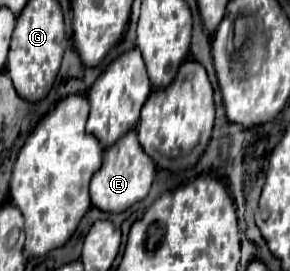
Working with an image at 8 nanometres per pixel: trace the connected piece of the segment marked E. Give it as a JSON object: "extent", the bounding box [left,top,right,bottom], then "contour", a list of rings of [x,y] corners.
{"extent":[90,130,156,212],"contour":[[[132,130],[128,132],[128,136],[122,136],[116,144],[112,144],[112,148],[104,150],[102,168],[96,172],[96,176],[92,176],[90,182],[92,204],[106,212],[122,212],[130,208],[134,202],[146,198],[154,174],[156,174],[154,160],[144,152],[144,148],[140,148],[140,142],[136,140],[136,132]]]}

